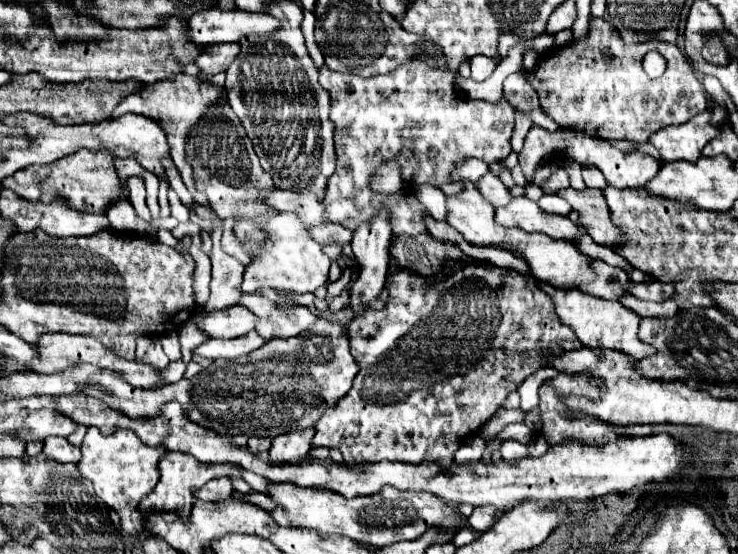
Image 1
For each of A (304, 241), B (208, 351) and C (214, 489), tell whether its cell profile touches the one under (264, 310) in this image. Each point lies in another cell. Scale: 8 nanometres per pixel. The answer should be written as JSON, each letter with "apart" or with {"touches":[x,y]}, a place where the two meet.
{"A":{"touches":[250,293]},"B":{"touches":[262,335]},"C":"apart"}

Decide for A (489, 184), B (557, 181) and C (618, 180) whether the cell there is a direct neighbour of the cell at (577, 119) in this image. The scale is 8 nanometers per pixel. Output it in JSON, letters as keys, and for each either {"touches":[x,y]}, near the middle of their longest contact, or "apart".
{"A":"apart","B":"apart","C":{"touches":[586,132]}}

